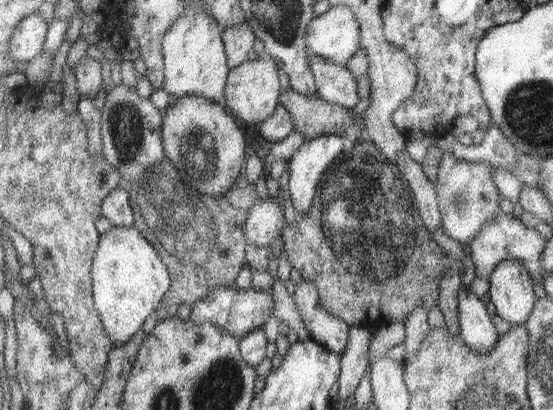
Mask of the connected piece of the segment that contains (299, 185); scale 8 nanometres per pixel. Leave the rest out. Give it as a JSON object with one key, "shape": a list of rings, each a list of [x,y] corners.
{"shape":[[[327,134],[317,139],[307,140],[289,161],[289,195],[296,213],[306,214],[312,209],[322,178],[338,157],[350,149],[351,143],[336,134]]]}

